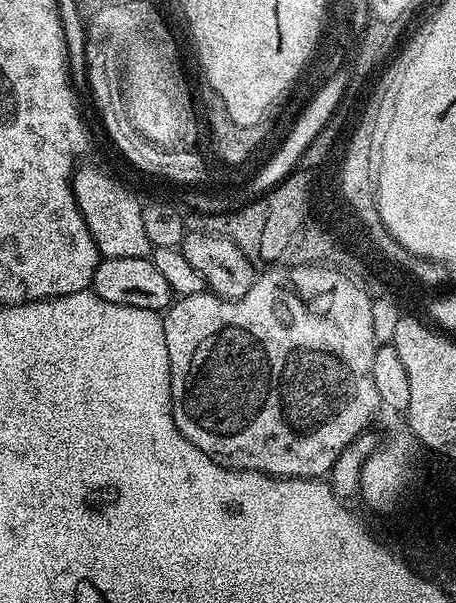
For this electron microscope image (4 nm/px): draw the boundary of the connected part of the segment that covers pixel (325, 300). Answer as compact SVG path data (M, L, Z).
M298 264L291 266L274 266L265 274L262 283L252 286L248 294L239 300L226 300L215 296L209 290L203 290L191 296L177 297L170 307L165 309L164 342L168 346L168 362L170 363L170 398L174 421L192 442L204 454L208 454L225 468L236 468L239 472L262 472L265 476L283 476L284 478L304 478L317 480L329 477L332 466L340 454L356 437L371 427L370 419L380 412L376 382L372 378L372 358L376 351L376 341L372 334L371 293L365 292L361 284L353 284L341 276L333 274L332 268L320 268L316 264Z

